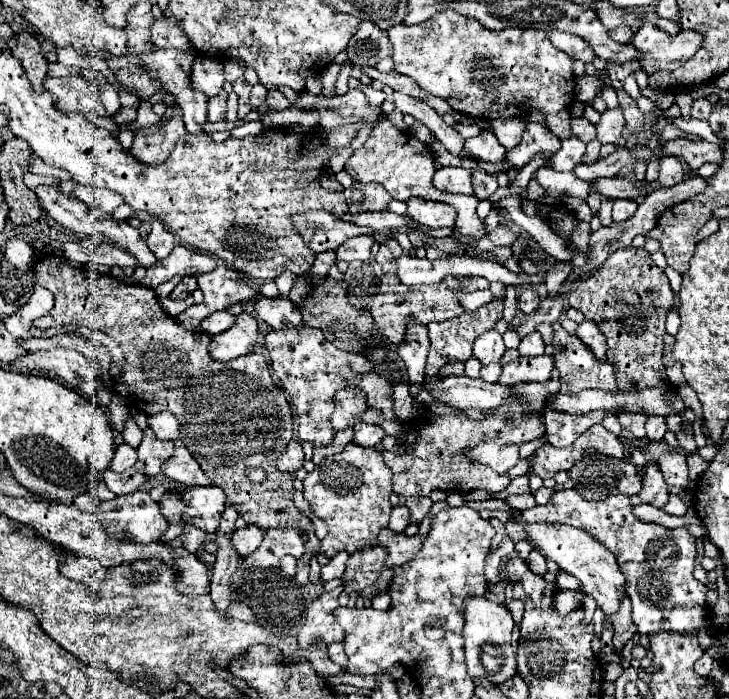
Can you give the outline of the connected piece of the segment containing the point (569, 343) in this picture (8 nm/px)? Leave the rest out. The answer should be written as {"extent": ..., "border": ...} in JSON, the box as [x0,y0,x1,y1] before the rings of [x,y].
{"extent":[552,321,616,393],"border":[[[558,321],[552,323],[554,329],[554,365],[560,371],[560,391],[564,393],[576,393],[588,387],[598,387],[598,389],[616,389],[616,379],[614,379],[614,367],[608,361],[598,361],[592,351],[588,351],[588,347],[584,347],[584,343],[580,343],[580,339],[576,339],[574,335],[566,333],[562,329],[562,325]]]}

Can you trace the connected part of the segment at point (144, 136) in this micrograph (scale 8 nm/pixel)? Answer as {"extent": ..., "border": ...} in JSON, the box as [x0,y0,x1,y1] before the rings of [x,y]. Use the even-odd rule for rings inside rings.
{"extent":[132,111,186,165],"border":[[[182,111],[166,121],[164,125],[152,125],[152,127],[142,127],[136,131],[134,143],[132,143],[132,155],[146,163],[146,165],[158,165],[168,159],[168,155],[174,151],[176,141],[186,133],[184,121],[182,121]]]}

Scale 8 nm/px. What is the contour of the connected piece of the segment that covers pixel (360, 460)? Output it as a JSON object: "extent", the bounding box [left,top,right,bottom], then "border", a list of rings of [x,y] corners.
{"extent":[304,443,392,559],"border":[[[348,443],[342,453],[322,459],[322,463],[310,471],[304,479],[304,499],[310,503],[312,513],[328,523],[328,535],[320,541],[318,553],[332,559],[336,553],[356,553],[376,545],[376,537],[388,527],[390,517],[390,493],[392,473],[384,463],[384,457],[374,447],[362,447]]]}

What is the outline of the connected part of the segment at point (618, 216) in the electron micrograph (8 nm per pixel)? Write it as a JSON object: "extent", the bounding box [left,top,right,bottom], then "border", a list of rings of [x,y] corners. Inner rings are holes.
{"extent":[612,199,638,223],"border":[[[616,199],[614,201],[614,211],[612,211],[612,219],[614,223],[622,223],[626,219],[630,219],[638,209],[638,203],[634,199]]]}

